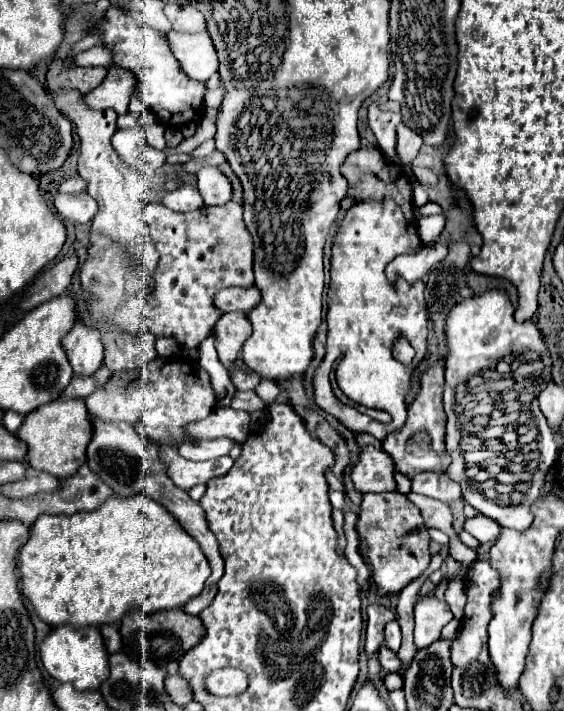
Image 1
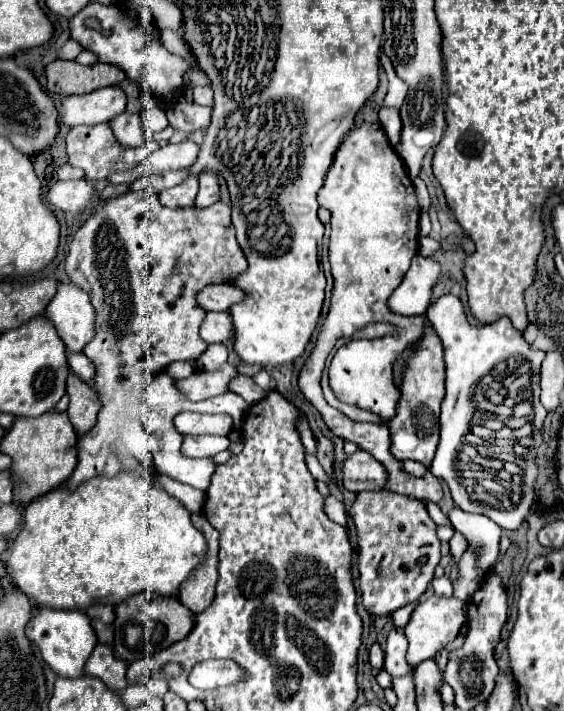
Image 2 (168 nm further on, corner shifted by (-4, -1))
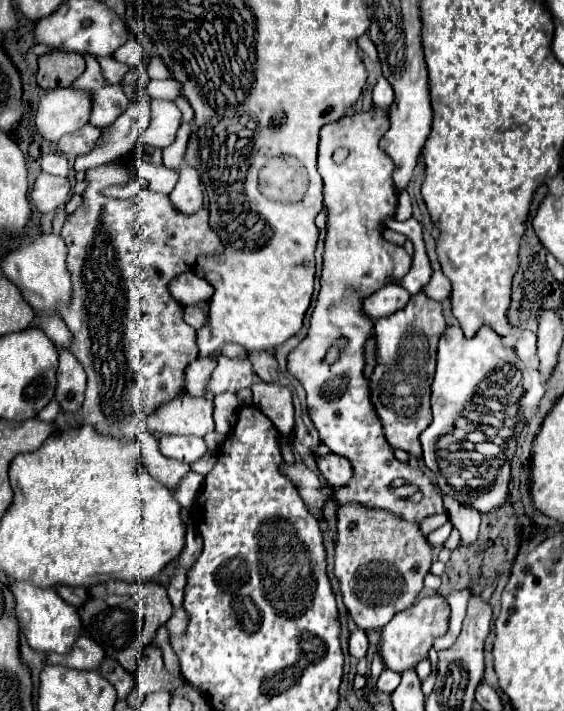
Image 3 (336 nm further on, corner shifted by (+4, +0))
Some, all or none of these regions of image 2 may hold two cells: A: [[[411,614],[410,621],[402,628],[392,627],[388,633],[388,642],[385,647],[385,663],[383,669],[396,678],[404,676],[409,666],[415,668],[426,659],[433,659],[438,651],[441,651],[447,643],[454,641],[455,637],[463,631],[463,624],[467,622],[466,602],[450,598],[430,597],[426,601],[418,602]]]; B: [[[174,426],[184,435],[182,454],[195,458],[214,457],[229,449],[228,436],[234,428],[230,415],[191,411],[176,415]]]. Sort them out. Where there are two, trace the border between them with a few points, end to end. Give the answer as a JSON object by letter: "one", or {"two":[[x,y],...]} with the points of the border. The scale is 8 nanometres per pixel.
{"A":{"two":[[403,627],[408,643],[405,656],[409,665]]},"B":{"two":[[184,436],[188,434],[227,436]]}}

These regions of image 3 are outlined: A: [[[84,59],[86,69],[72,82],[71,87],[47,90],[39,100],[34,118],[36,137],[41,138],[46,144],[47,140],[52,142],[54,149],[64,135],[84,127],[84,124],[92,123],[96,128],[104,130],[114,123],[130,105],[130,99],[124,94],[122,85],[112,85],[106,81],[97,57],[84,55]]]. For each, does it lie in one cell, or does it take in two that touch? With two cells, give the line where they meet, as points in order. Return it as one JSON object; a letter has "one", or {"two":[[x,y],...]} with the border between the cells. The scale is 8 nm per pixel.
{"A":{"two":[[70,87],[84,90],[90,96],[89,122]]}}

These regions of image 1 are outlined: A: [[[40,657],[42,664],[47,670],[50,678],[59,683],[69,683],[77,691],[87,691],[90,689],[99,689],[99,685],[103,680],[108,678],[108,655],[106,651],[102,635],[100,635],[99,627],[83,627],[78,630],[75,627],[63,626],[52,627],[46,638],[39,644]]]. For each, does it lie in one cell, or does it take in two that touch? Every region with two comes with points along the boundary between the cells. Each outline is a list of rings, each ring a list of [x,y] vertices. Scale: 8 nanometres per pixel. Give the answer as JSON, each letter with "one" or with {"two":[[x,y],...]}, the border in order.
{"A":"one"}

